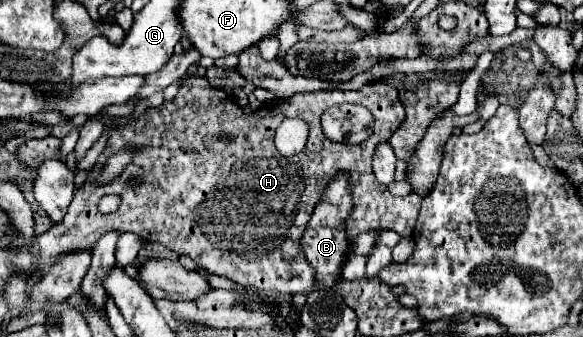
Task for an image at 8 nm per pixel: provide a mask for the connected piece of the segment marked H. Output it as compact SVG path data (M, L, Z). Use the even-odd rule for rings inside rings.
M385 81L363 85L357 91L299 93L287 99L287 103L265 103L249 115L219 87L181 85L173 101L165 101L161 107L147 107L137 121L111 131L109 145L93 167L99 175L113 151L135 145L139 153L109 185L93 185L97 177L91 171L87 183L75 193L63 223L53 225L35 241L33 249L41 257L39 267L49 267L63 251L91 249L107 229L119 229L137 233L145 241L161 243L179 255L189 255L205 273L223 275L261 293L273 297L309 293L315 277L299 247L299 239L315 203L339 169L347 169L353 177L355 207L347 219L349 239L373 229L393 229L399 235L413 235L419 215L419 195L395 197L385 185L377 183L371 171L371 159L377 147L375 137L361 145L349 145L325 139L321 131L321 113L329 105L361 95L377 95L379 105L395 105L395 109L381 107L381 141L387 141L403 121L403 107L397 99L397 89ZM285 117L301 117L311 129L305 149L293 157L283 157L273 143L275 129ZM131 177L139 177L143 183L129 189L127 181ZM105 193L121 195L121 205L115 213L103 215L97 209Z

